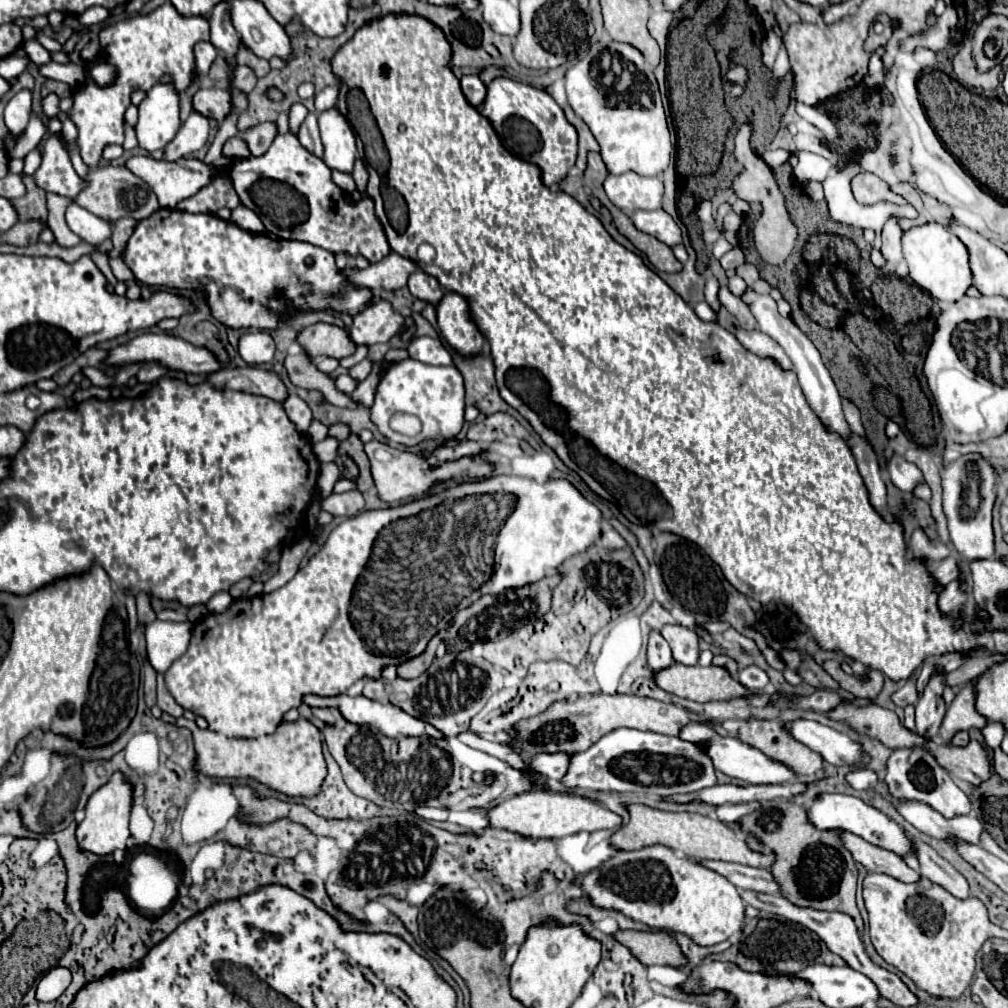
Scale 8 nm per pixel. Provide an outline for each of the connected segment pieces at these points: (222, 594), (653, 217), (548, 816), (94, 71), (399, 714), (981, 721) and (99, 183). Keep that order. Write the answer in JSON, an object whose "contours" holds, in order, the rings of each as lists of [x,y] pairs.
{"contours":[[[[219,591],[219,593],[215,593],[215,595],[205,603],[205,607],[207,607],[211,613],[221,613],[221,611],[225,611],[225,609],[229,607],[231,601],[233,601],[233,597],[229,595],[229,591]]],[[[655,209],[655,211],[635,211],[635,215],[631,217],[631,221],[633,221],[633,225],[639,231],[643,231],[647,235],[653,235],[655,239],[663,241],[669,247],[681,243],[681,231],[679,231],[677,223],[663,209]]],[[[535,789],[521,795],[515,795],[487,811],[489,827],[503,829],[527,839],[557,839],[565,835],[573,835],[579,831],[599,831],[599,829],[615,829],[621,825],[621,817],[611,813],[599,803],[591,803],[589,799],[565,793],[551,793],[547,789]]],[[[95,63],[95,67],[91,67],[89,75],[91,75],[91,81],[97,83],[99,87],[109,87],[117,79],[117,69],[111,63]]],[[[309,695],[309,697],[305,697],[305,703],[309,707],[331,707],[331,709],[337,709],[341,713],[341,717],[347,719],[349,723],[355,723],[355,725],[373,725],[385,737],[423,737],[423,735],[429,735],[433,739],[445,739],[443,733],[437,731],[433,725],[407,715],[399,707],[391,705],[389,701],[371,701],[365,695],[355,695],[355,697],[351,697],[351,695],[339,695],[339,697]]],[[[977,679],[967,681],[961,687],[961,691],[955,695],[953,703],[947,707],[945,719],[939,729],[939,739],[943,745],[951,745],[953,735],[959,731],[969,731],[971,727],[983,729],[985,725],[989,725],[989,719],[975,709],[975,699],[977,699],[975,683]]],[[[97,165],[97,167],[91,167],[83,179],[87,187],[77,195],[77,205],[85,207],[87,211],[107,221],[117,221],[123,217],[133,217],[141,221],[159,209],[157,197],[149,189],[149,185],[145,185],[145,181],[133,175],[125,165],[103,165],[103,167]]]]}

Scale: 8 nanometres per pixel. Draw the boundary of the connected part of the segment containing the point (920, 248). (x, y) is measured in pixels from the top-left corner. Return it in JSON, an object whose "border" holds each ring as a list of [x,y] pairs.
{"border":[[[929,221],[925,225],[911,227],[903,231],[901,243],[903,243],[903,257],[909,265],[909,277],[933,299],[953,303],[961,299],[965,291],[971,287],[973,275],[969,269],[969,253],[965,245],[957,239],[957,235],[953,235],[941,223]]]}

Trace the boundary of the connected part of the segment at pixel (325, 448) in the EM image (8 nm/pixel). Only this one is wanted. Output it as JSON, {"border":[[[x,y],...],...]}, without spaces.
{"border":[[[327,437],[325,441],[319,441],[311,447],[313,447],[313,453],[319,459],[319,463],[329,463],[337,457],[337,445],[339,445],[339,441],[335,437]]]}

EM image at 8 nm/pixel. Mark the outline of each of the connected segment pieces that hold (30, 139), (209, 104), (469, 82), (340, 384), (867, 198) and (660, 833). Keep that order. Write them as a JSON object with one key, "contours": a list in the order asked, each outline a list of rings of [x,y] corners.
{"contours":[[[[31,113],[31,119],[25,127],[23,133],[15,135],[15,147],[13,147],[13,157],[25,157],[29,153],[29,149],[35,149],[41,141],[41,137],[47,133],[47,125],[43,123],[43,119],[37,113]]],[[[219,87],[199,89],[193,95],[193,111],[222,122],[231,109],[231,95]]],[[[463,75],[461,77],[461,87],[463,87],[463,93],[465,93],[465,97],[469,99],[471,105],[479,107],[485,101],[487,87],[477,75]]],[[[343,373],[343,375],[339,375],[339,377],[335,379],[335,387],[337,387],[337,391],[341,391],[341,393],[345,393],[345,395],[351,395],[353,389],[357,387],[357,381],[351,379],[347,373]]],[[[859,173],[855,175],[855,179],[851,181],[853,187],[853,195],[861,205],[875,205],[879,201],[893,201],[893,195],[887,187],[887,183],[883,183],[879,177],[871,175],[871,173]]],[[[631,803],[627,805],[629,811],[629,823],[623,825],[619,831],[611,835],[611,845],[621,851],[631,851],[631,849],[641,849],[647,845],[665,845],[673,851],[679,851],[691,859],[719,859],[719,861],[735,861],[741,865],[751,865],[751,867],[767,867],[773,865],[773,855],[763,855],[751,851],[743,839],[735,837],[733,829],[723,825],[717,819],[697,815],[697,813],[669,813],[661,809],[653,809],[641,803]]]]}

